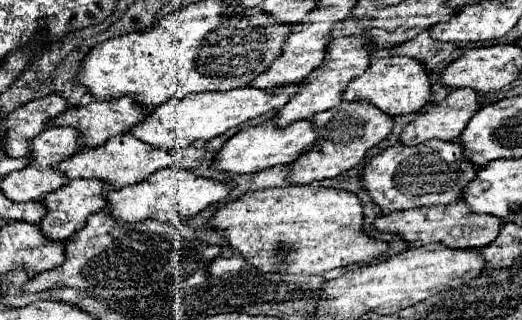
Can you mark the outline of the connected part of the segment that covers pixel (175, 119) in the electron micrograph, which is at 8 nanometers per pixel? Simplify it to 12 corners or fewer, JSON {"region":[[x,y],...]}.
{"region":[[299,84],[189,94],[131,134],[185,148],[283,108]]}

